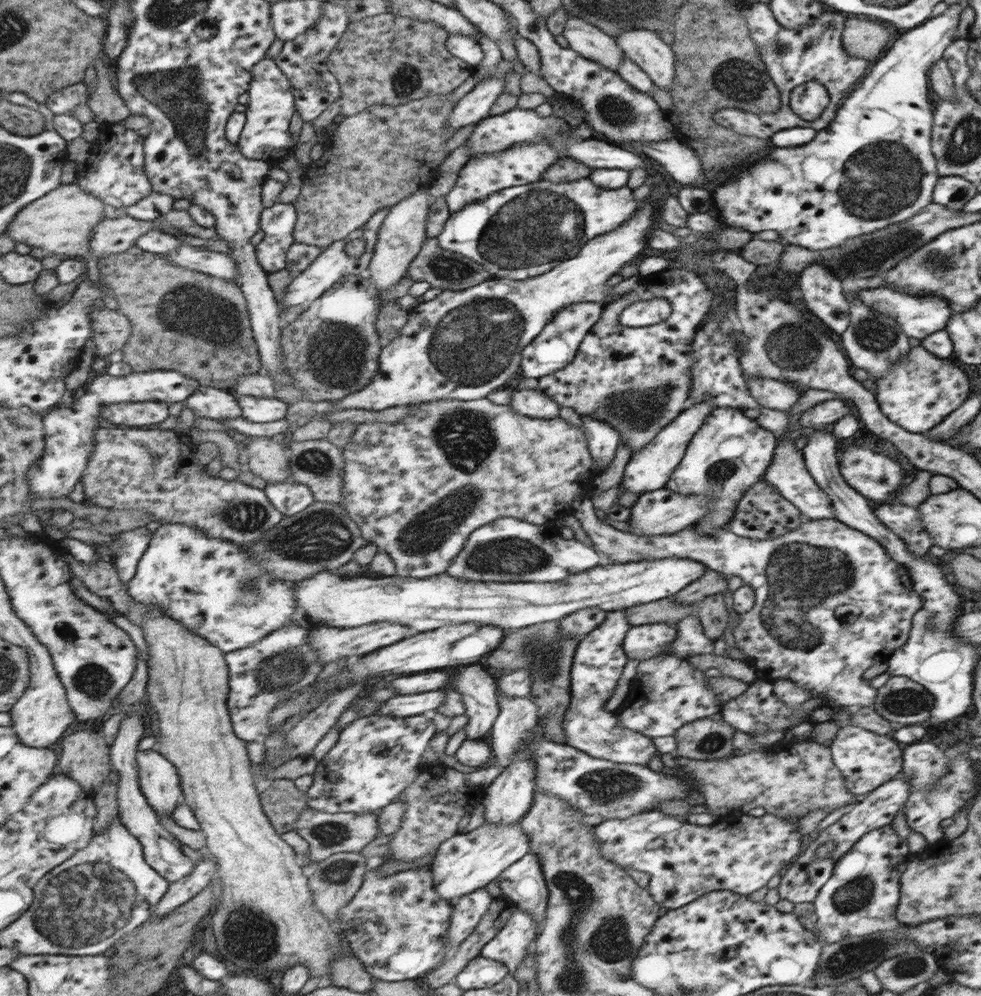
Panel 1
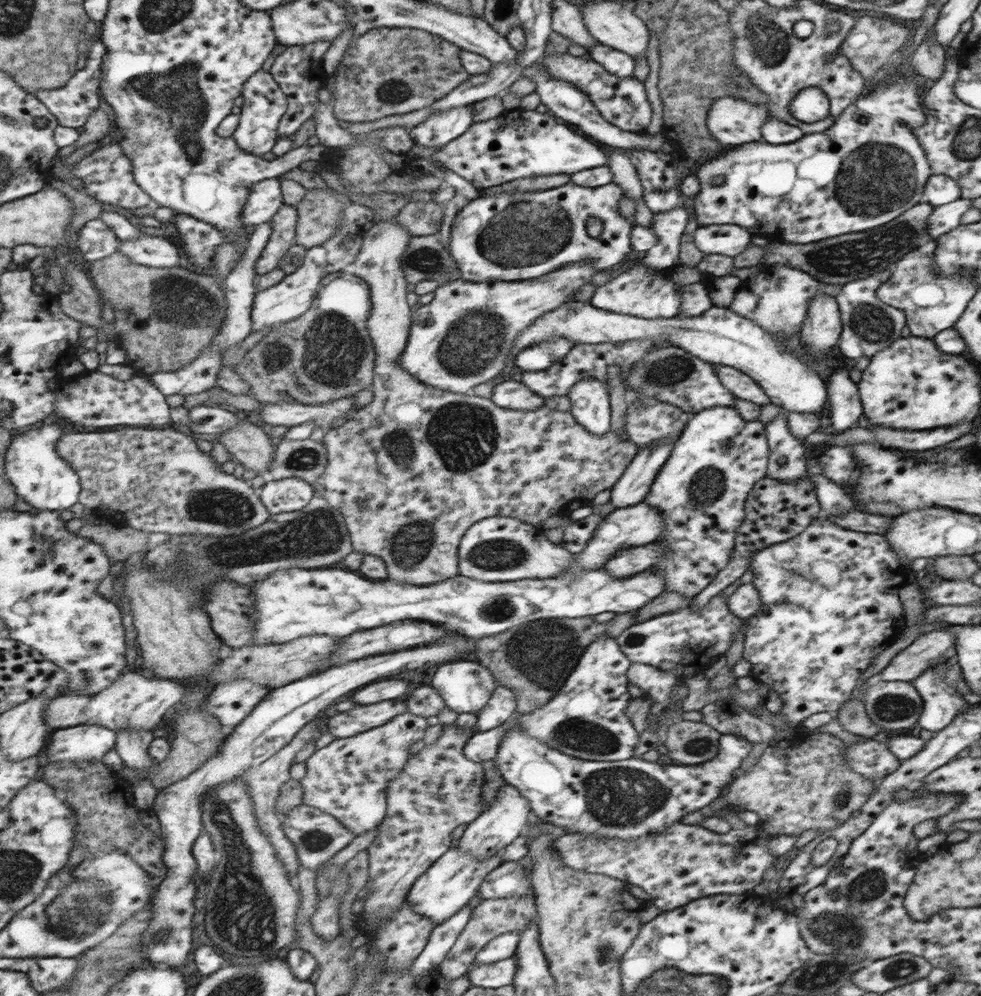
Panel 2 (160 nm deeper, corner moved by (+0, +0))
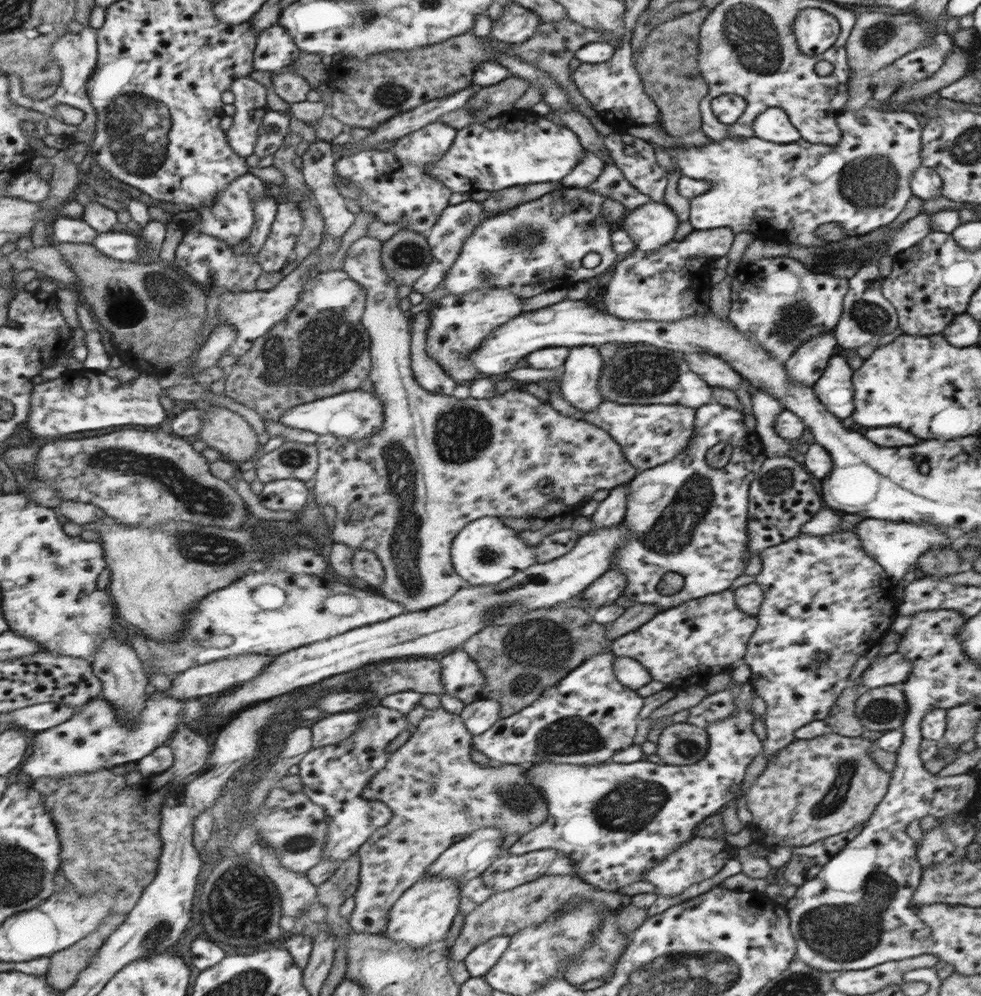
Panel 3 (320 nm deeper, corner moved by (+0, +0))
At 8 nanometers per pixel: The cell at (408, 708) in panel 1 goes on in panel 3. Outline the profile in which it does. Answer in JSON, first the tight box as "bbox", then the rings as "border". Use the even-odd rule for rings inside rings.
{"bbox":[310,710,362,749],"border":[[[359,710],[339,712],[319,718],[310,728],[313,733],[313,749],[337,744],[349,738],[362,721]]]}

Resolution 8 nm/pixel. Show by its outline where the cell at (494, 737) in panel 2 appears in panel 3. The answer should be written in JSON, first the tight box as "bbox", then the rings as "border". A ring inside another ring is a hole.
{"bbox":[474,651,643,766],"border":[[[610,651],[590,656],[553,686],[546,688],[531,704],[507,718],[497,719],[487,730],[474,735],[474,747],[487,758],[499,763],[527,765],[533,762],[554,762],[581,766],[605,763],[615,752],[630,748],[639,720],[637,712],[643,700],[636,691],[623,686],[615,678],[612,669],[614,658]]]}

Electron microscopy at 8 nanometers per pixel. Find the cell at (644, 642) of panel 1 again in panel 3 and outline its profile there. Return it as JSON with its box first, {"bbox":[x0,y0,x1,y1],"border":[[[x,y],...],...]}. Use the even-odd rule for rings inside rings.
{"bbox":[609,589,757,695],"border":[[[727,589],[723,593],[694,598],[664,611],[658,611],[636,630],[611,642],[609,651],[615,657],[632,658],[642,663],[653,681],[663,683],[674,692],[702,685],[705,692],[710,695],[728,689],[731,685],[739,686],[731,679],[730,674],[734,673],[736,666],[745,662],[747,642],[750,641],[756,627],[757,619],[753,615],[739,611],[734,602],[733,591]]]}

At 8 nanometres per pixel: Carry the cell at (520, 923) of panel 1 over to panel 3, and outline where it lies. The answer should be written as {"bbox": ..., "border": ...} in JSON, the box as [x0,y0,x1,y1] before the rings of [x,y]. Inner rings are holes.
{"bbox":[465,936,510,977],"border":[[[492,936],[489,940],[474,946],[465,958],[466,970],[470,977],[483,977],[498,962],[506,946],[510,944],[508,936]]]}

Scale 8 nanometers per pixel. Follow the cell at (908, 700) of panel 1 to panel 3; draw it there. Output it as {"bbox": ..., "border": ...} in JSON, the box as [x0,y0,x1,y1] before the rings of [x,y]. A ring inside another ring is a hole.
{"bbox":[854,684,906,734],"border":[[[895,684],[870,688],[857,696],[854,713],[867,734],[898,729],[906,716],[906,699]]]}

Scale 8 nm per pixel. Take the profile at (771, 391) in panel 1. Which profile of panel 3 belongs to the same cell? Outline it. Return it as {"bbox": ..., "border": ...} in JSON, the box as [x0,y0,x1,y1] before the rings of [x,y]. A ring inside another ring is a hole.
{"bbox":[682,353,741,391],"border":[[[682,353],[688,368],[704,379],[711,387],[735,391],[741,376],[737,374],[724,360],[707,353]]]}

